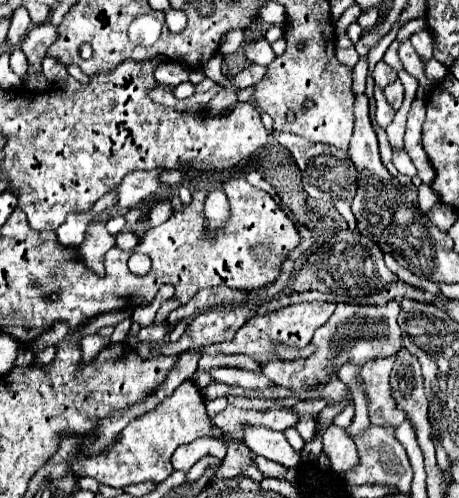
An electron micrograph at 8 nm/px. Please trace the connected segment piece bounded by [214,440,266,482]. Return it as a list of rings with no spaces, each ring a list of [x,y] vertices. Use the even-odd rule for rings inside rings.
[[[230,440],[230,446],[228,446],[228,454],[222,462],[222,466],[218,468],[216,476],[214,478],[234,478],[234,476],[250,476],[254,478],[256,482],[262,482],[266,476],[256,468],[254,464],[254,452],[240,440]]]

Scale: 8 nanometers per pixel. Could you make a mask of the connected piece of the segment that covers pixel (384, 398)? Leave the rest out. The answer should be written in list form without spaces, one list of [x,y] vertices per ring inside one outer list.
[[[395,356],[388,358],[376,358],[368,364],[364,364],[362,376],[364,376],[364,388],[370,398],[368,411],[372,424],[394,424],[400,426],[406,420],[406,414],[396,408],[396,402],[392,398],[390,376]]]

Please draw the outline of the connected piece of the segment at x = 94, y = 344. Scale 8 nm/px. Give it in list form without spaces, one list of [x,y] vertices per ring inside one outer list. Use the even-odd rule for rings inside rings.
[[[88,334],[82,338],[82,352],[84,352],[84,360],[90,362],[92,356],[96,356],[100,350],[104,350],[110,344],[110,336],[100,336],[100,334]]]

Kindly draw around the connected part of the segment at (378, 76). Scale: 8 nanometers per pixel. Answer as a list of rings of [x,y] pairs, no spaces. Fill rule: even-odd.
[[[380,60],[380,62],[376,64],[376,68],[374,68],[372,76],[374,76],[374,80],[376,80],[376,86],[386,88],[390,82],[394,82],[394,80],[396,80],[396,70],[394,70],[394,68],[390,68],[388,64],[384,64],[384,60]]]

